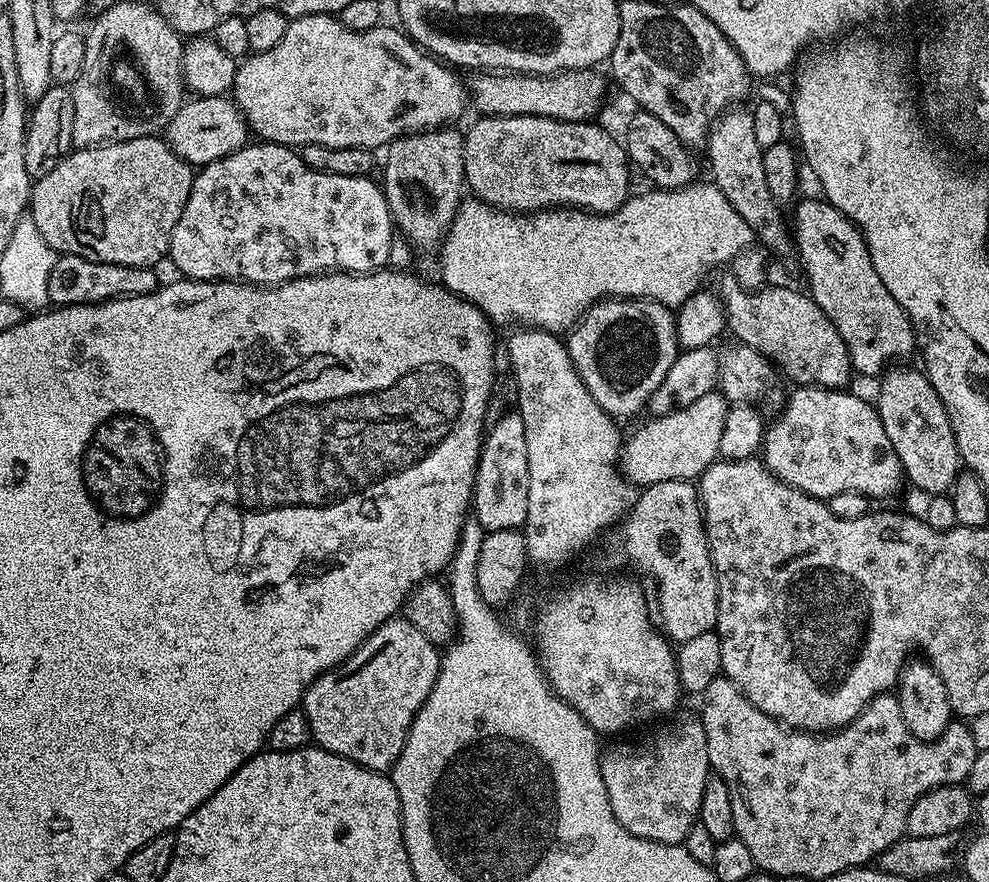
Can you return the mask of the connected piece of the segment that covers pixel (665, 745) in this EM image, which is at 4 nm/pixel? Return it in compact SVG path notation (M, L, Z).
M692 714L692 716L684 716L681 720L674 721L672 728L658 733L649 744L616 744L613 748L605 747L600 758L600 773L602 774L602 782L606 782L610 810L614 810L614 818L618 818L618 822L622 822L622 826L626 826L626 830L630 830L630 834L663 844L683 844L690 826L697 823L702 806L702 789L706 786L706 778L710 775L708 751L706 750L706 730L702 726L699 715Z

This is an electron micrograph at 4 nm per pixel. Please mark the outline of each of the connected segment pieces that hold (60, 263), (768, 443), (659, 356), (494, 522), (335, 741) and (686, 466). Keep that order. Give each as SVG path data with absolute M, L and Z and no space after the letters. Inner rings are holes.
M57 255L49 276L49 298L53 305L102 304L119 296L141 296L161 287L162 280L156 277L155 267L118 266L106 262L94 262L81 256Z
M796 386L791 389L792 397L784 404L780 417L767 425L762 445L764 467L775 474L779 480L802 490L806 494L825 502L842 490L854 490L858 494L875 498L875 496L892 496L900 487L905 487L904 467L886 438L882 418L875 407L868 404L852 390L838 388L813 388Z
M605 298L592 305L579 320L575 328L567 333L566 343L570 362L582 378L586 390L613 418L620 416L636 416L648 407L650 394L658 390L662 378L666 378L666 370L674 366L676 357L681 351L676 336L676 317L673 309L655 300L637 300L635 298Z
M516 410L494 420L480 446L480 461L472 487L471 511L485 533L523 529L530 506L530 462L526 454L526 426L522 426L522 418Z
M403 618L387 620L385 624L375 628L371 634L362 641L358 646L358 650L354 650L338 667L332 668L329 672L324 672L322 675L316 677L316 681L308 685L308 689L304 691L302 707L306 718L310 722L312 740L326 751L338 754L342 758L350 758L355 764L361 764L363 768L369 768L371 772L387 773L392 765L396 763L396 759L402 754L402 746L406 742L408 731L414 722L416 712L426 702L426 698L438 678L441 655L441 649L437 647L437 645L432 644L430 638L426 638L426 634L422 634L422 630L418 630L418 626L414 626L409 620Z
M717 390L710 394L702 394L698 402L690 402L682 410L674 410L665 416L652 416L633 434L623 441L620 449L618 467L626 477L629 485L647 486L654 482L670 482L671 480L695 481L709 466L716 463L720 456L720 443L722 442L722 426L726 426L726 414L730 402L724 393Z

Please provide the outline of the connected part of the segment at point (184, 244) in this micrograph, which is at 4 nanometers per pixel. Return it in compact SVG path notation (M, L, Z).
M249 142L226 158L203 165L193 175L190 198L186 198L182 218L172 231L168 256L180 271L177 273L190 280L235 280L261 286L325 272L375 272L390 261L394 221L384 189L374 181L314 170L302 162L297 149L286 144Z

